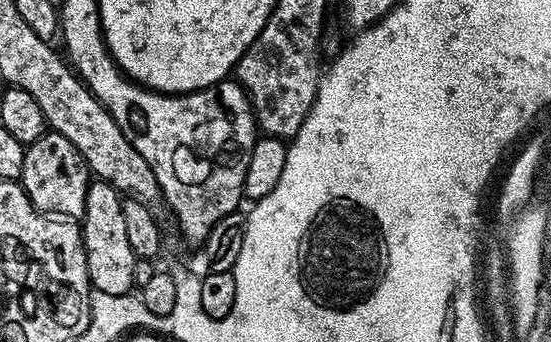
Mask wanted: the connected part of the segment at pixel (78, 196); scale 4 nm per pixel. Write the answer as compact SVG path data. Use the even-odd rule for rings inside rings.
M49 130L39 136L39 140L28 143L19 181L38 212L46 216L60 216L65 220L84 219L91 181L89 165L87 160L83 160L79 148L75 148L75 144L67 140L67 136Z

